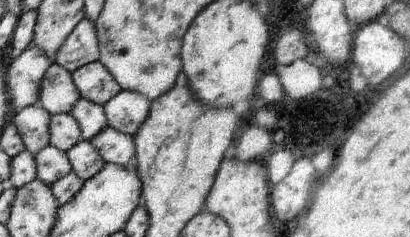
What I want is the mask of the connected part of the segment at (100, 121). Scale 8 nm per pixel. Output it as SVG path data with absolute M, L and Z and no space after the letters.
M82 98L79 100L71 114L82 126L83 141L90 141L96 134L101 133L110 125L105 106L97 104L91 99Z

